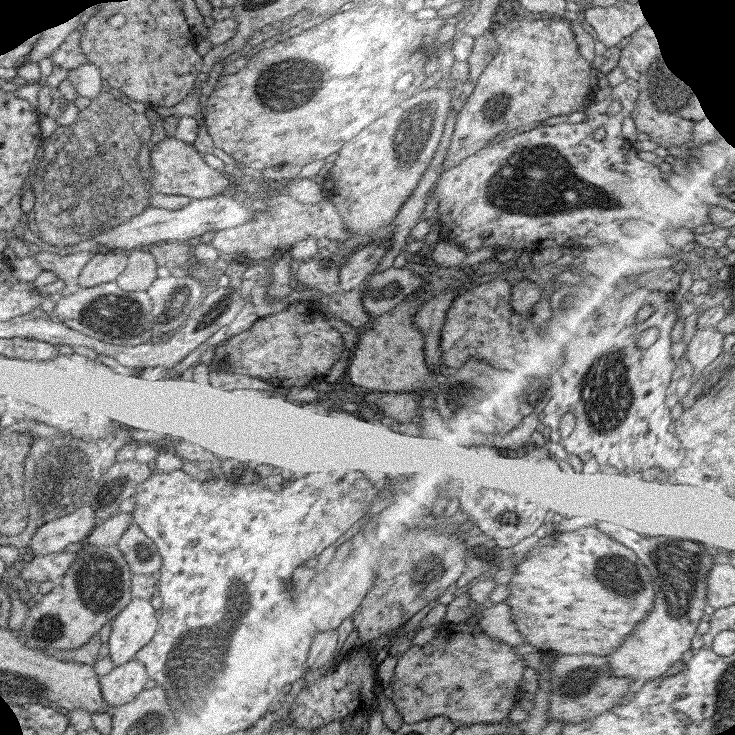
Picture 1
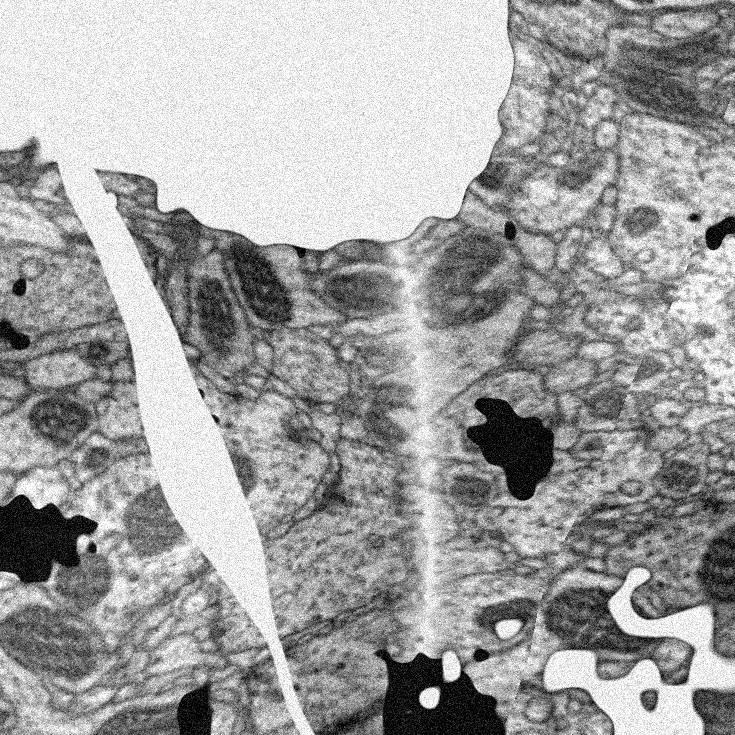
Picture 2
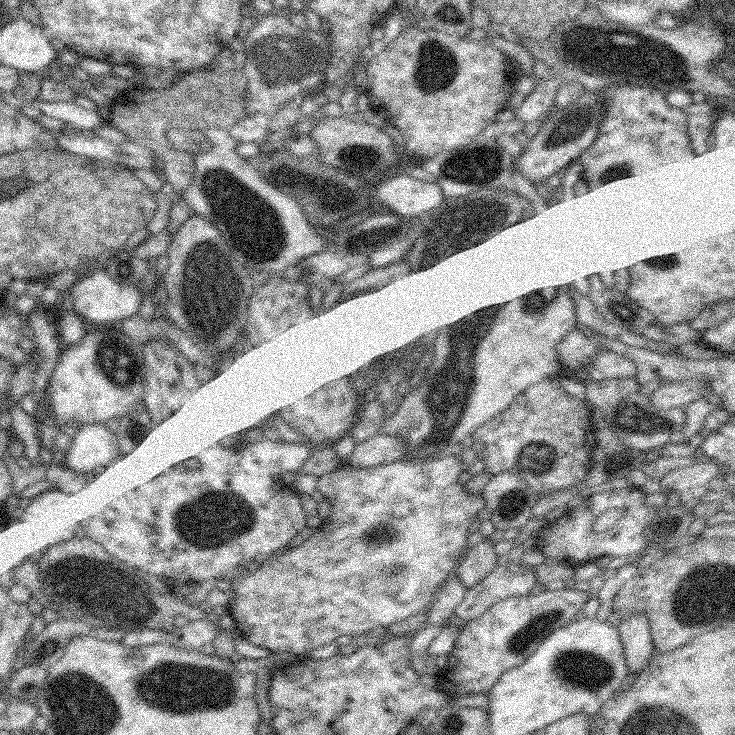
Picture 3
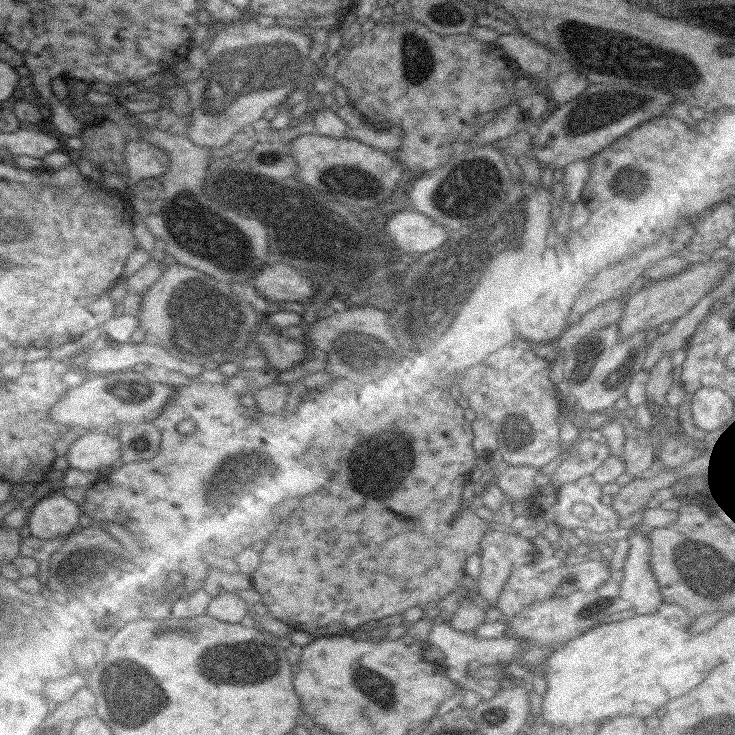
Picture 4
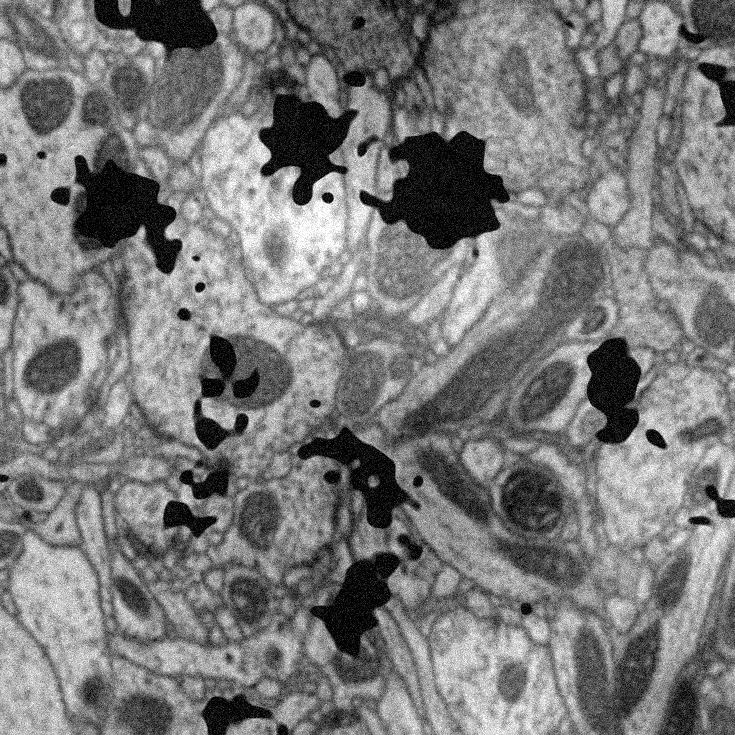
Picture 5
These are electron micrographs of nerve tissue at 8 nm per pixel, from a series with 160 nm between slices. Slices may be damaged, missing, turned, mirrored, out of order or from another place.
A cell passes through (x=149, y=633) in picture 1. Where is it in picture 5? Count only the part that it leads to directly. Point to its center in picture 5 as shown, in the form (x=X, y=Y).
(x=321, y=81)

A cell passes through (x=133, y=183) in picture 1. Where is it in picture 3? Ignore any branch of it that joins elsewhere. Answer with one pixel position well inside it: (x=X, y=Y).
(x=208, y=101)

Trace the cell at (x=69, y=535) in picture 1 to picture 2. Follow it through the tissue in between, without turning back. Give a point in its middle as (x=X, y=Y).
(x=62, y=369)

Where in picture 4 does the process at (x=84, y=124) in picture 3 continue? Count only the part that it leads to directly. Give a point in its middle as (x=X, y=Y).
(x=23, y=143)

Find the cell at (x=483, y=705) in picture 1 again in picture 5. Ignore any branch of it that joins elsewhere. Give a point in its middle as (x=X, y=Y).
(x=60, y=357)

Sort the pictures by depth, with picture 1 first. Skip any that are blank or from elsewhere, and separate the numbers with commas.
1, 2, 3, 4, 5

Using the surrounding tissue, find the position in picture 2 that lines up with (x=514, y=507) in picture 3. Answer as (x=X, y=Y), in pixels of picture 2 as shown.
(x=473, y=491)

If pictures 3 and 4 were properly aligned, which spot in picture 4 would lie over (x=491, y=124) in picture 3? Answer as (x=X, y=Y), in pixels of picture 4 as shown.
(x=481, y=135)

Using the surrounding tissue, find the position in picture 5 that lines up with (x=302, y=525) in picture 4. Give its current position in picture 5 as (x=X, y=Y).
(x=216, y=268)

